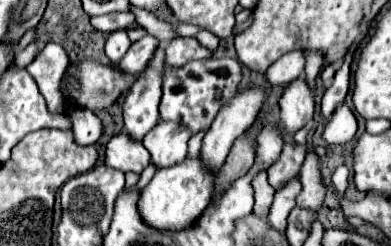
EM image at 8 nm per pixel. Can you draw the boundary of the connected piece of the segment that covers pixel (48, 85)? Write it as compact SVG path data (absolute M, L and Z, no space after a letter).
M46 44L44 50L26 66L30 76L36 80L40 94L46 98L46 104L52 112L64 112L62 108L62 94L60 94L60 80L70 64L68 56L64 54L62 46Z

